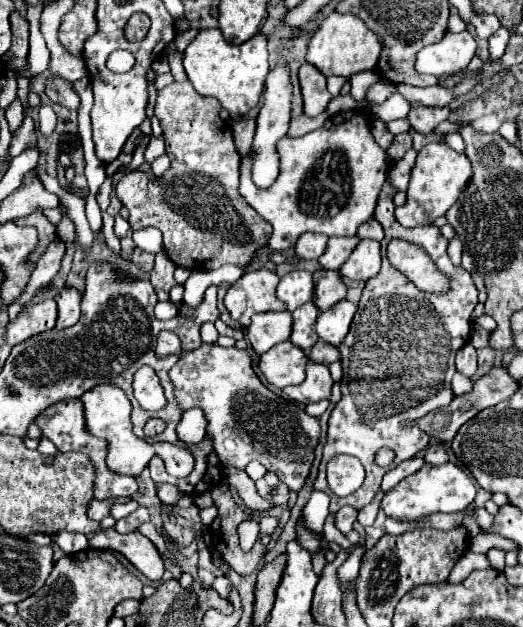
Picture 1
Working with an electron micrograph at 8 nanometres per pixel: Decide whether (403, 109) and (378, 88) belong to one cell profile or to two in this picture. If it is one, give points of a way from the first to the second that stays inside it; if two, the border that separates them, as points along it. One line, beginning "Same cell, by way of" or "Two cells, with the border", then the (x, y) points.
Two cells, with the border (368, 107), (376, 106), (378, 104), (383, 103), (385, 99), (390, 98), (391, 95), (394, 95), (397, 92)

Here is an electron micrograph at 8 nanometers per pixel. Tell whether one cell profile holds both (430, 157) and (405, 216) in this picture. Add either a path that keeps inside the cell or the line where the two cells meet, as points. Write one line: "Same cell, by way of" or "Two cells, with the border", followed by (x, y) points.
Same cell, by way of (420, 181), (410, 202)

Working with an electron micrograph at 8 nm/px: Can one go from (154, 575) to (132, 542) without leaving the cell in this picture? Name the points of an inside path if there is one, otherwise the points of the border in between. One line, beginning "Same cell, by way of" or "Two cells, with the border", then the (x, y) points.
Same cell, by way of (142, 558)

